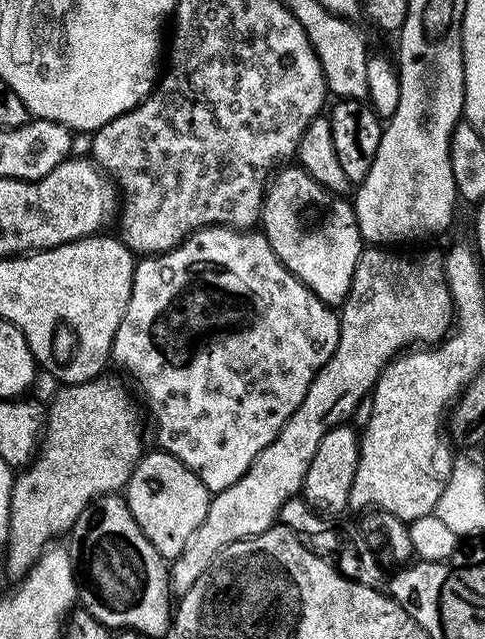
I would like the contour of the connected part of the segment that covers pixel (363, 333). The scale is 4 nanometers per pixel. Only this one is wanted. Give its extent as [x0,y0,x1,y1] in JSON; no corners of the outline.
[169,245,455,596]

